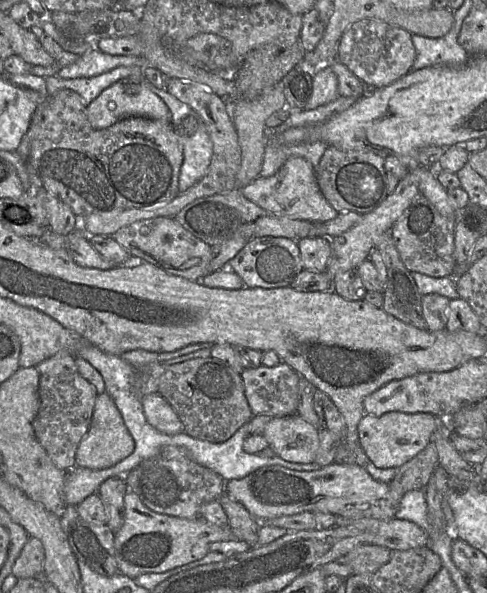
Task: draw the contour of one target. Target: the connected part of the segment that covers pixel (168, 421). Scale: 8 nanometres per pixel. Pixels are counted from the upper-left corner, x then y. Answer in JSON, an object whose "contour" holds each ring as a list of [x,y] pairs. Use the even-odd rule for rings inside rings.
{"contour":[[[160,394],[145,395],[142,398],[142,406],[147,422],[157,431],[167,435],[175,435],[184,431],[178,415]]]}

